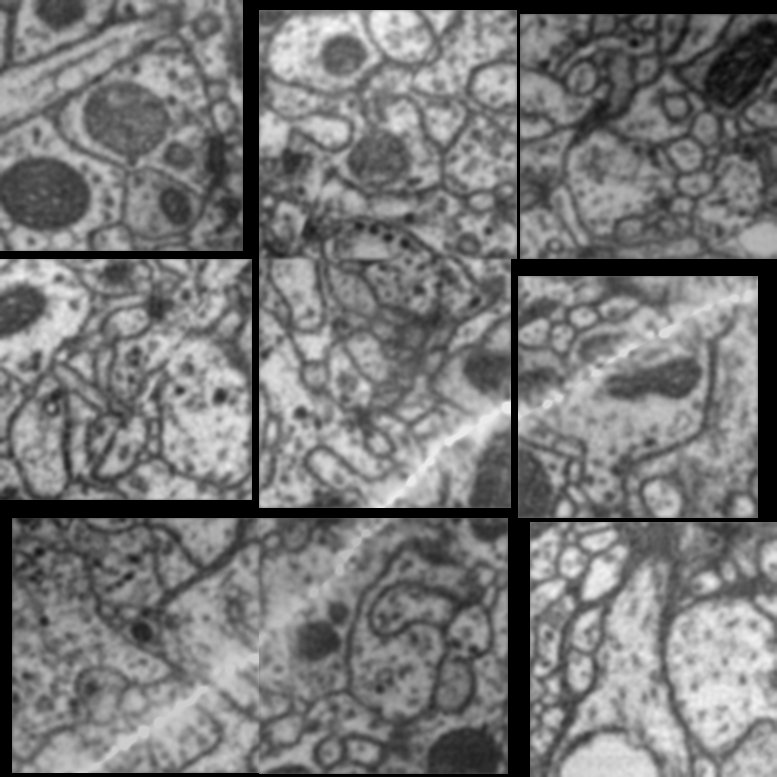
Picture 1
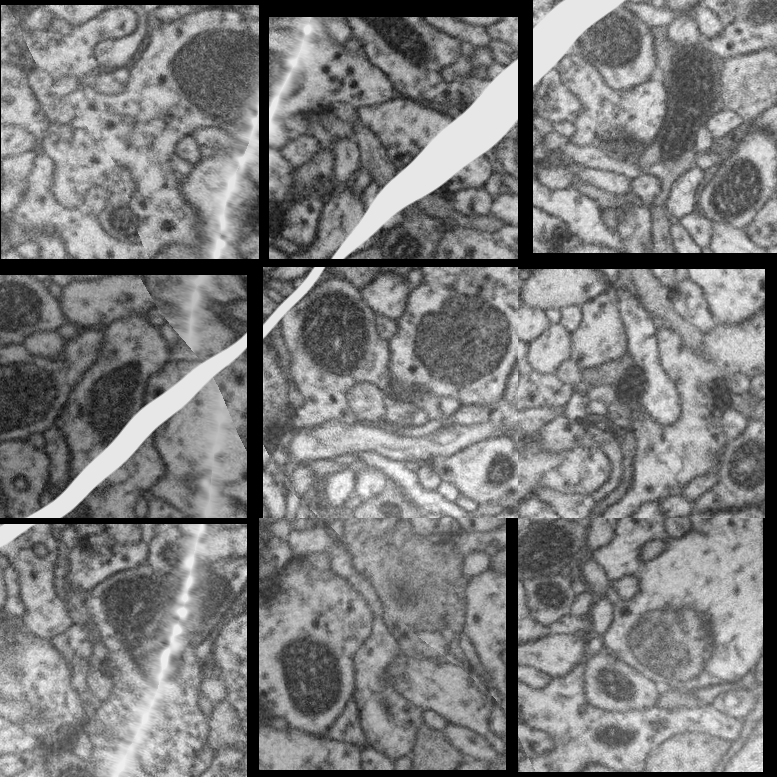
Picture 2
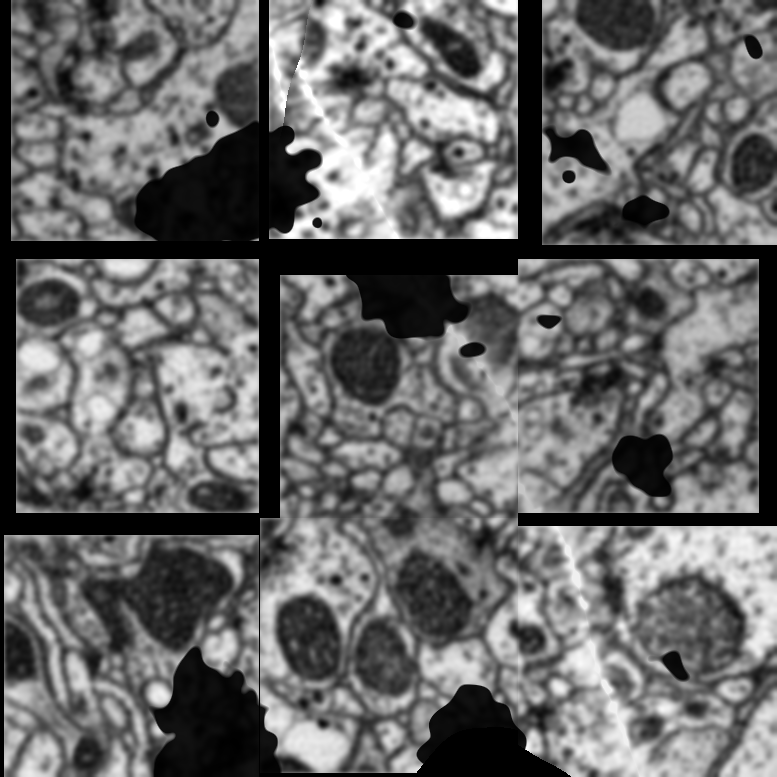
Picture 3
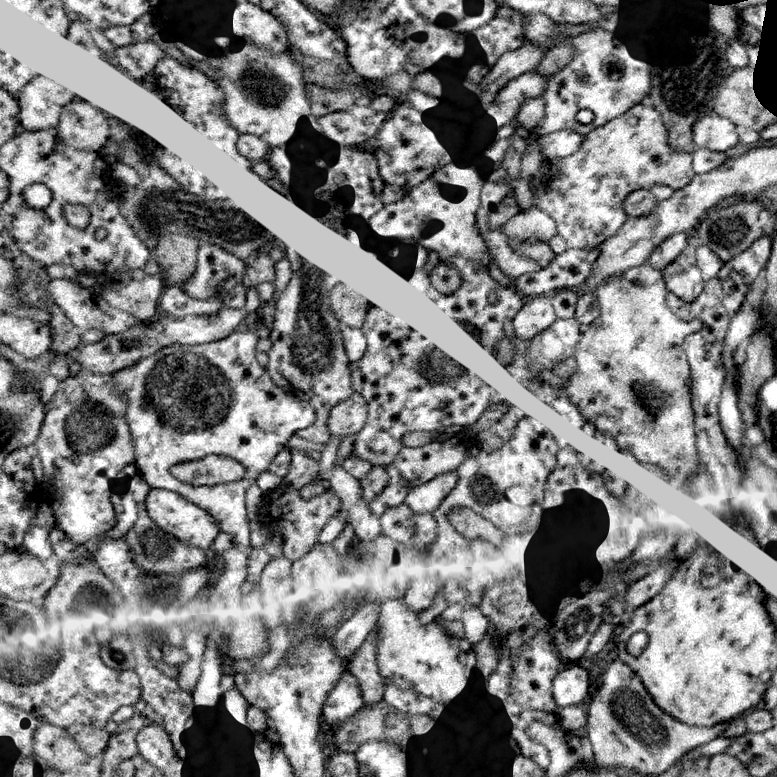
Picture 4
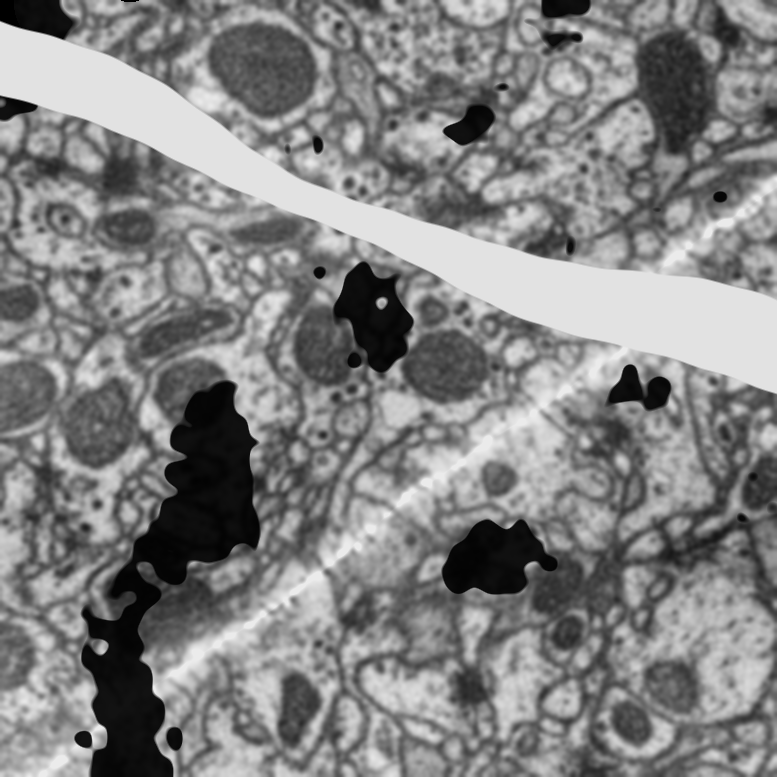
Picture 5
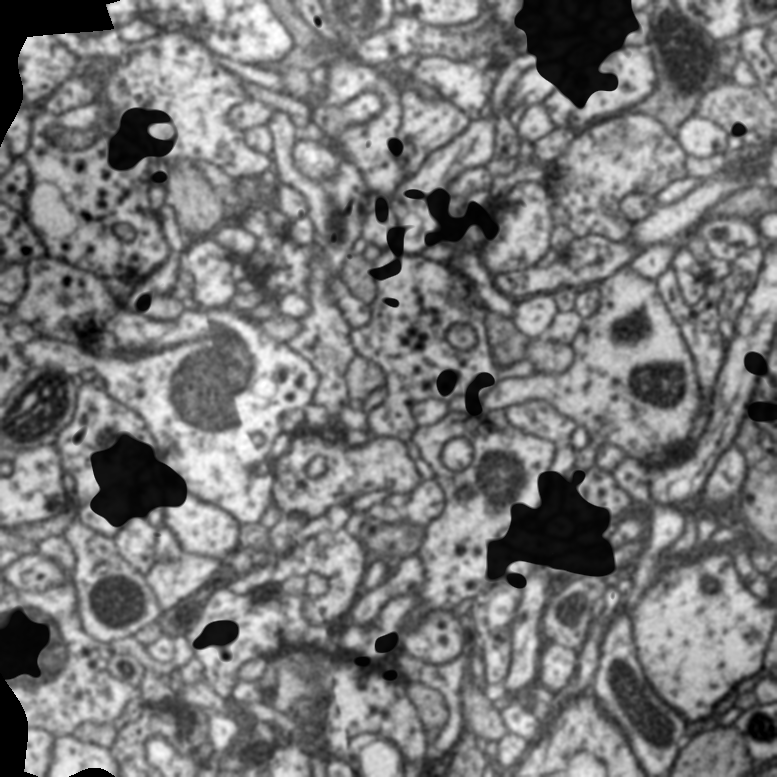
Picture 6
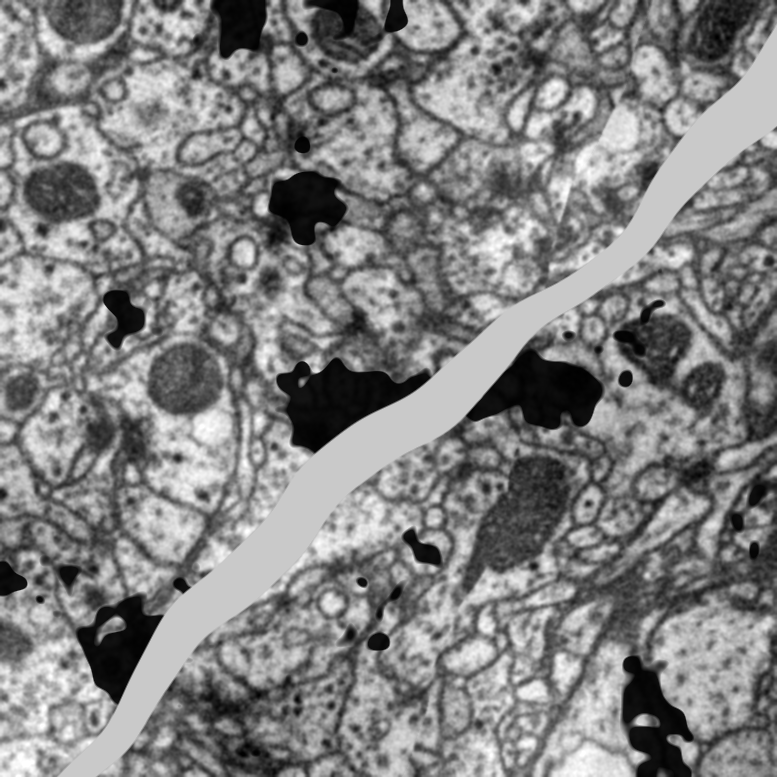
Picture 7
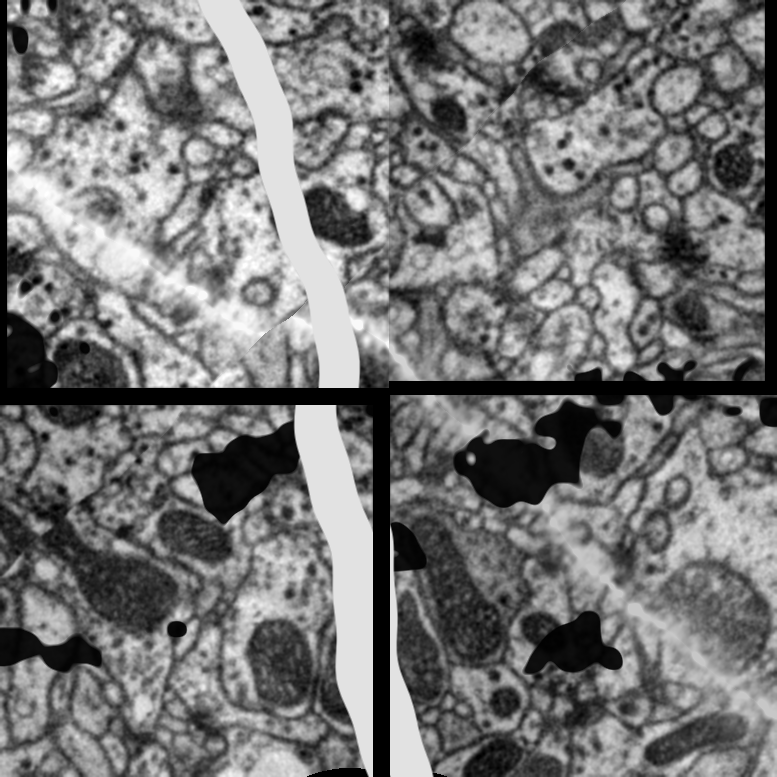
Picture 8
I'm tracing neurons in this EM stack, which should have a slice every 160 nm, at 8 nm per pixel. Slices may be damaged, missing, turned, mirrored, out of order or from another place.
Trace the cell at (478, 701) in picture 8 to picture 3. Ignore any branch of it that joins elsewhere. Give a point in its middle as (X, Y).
(466, 669)

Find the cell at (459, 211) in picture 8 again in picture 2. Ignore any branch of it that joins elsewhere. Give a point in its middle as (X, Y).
(581, 214)

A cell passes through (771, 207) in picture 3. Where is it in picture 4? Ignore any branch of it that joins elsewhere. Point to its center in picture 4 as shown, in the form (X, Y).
(736, 277)

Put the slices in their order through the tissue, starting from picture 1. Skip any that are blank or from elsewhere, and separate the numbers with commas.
1, 7, 6, 4, 5, 2, 3, 8

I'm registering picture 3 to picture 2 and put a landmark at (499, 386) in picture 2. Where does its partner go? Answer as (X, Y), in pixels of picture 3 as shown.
(512, 383)

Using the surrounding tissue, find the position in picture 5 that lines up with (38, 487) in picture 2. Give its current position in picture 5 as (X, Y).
(29, 488)

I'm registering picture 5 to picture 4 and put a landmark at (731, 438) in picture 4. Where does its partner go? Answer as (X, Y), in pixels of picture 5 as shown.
(730, 471)

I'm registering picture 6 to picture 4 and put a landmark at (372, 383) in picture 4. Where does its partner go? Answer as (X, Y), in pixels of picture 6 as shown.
(387, 353)

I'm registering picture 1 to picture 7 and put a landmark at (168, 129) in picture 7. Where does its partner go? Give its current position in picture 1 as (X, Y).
(150, 133)

